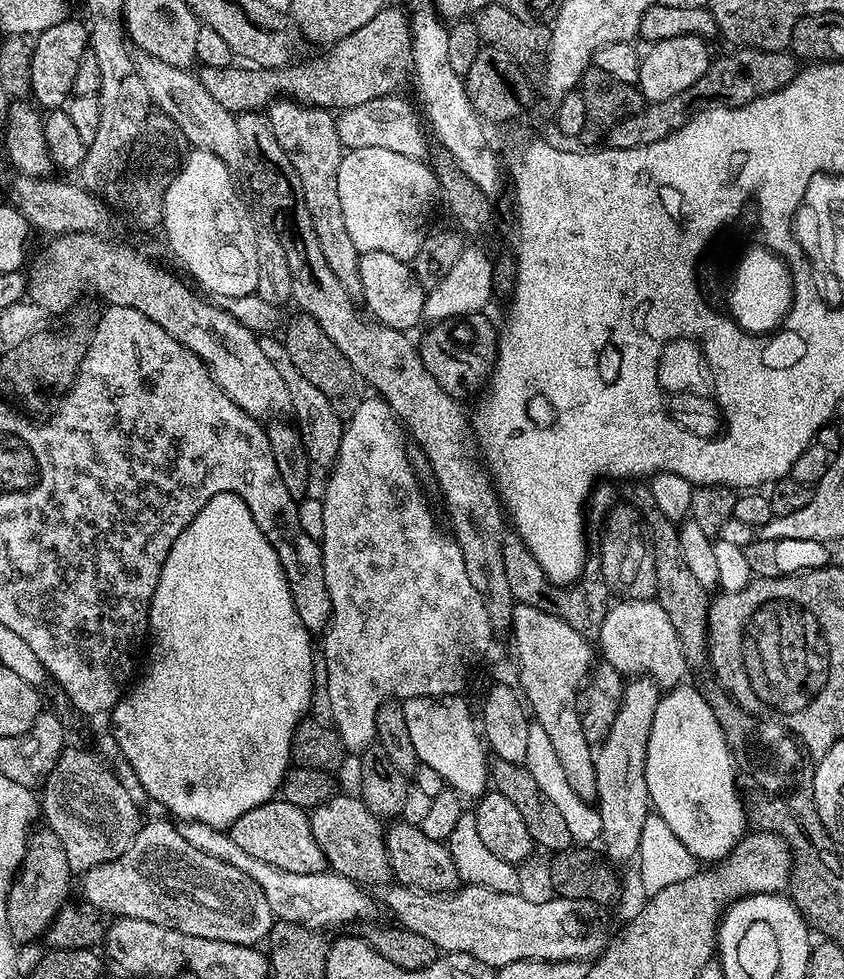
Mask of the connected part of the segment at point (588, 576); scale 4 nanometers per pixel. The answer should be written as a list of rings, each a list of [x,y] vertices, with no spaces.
[[[519,538],[505,539],[502,558],[506,566],[506,583],[510,585],[510,594],[516,604],[534,606],[546,614],[554,614],[554,618],[562,618],[566,626],[574,626],[574,630],[583,636],[599,637],[602,622],[610,607],[610,593],[604,581],[599,555],[589,555],[579,579],[575,584],[567,586],[554,583],[542,570],[542,566],[538,566],[532,551]]]

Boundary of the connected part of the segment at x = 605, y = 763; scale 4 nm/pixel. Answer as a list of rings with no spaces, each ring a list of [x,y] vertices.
[[[640,674],[635,678],[629,679],[624,685],[624,693],[622,694],[620,705],[618,706],[618,714],[614,717],[614,726],[610,726],[606,738],[600,741],[598,751],[594,756],[596,761],[596,799],[594,801],[594,807],[598,817],[598,836],[601,841],[604,839],[605,849],[603,848],[603,851],[606,853],[607,859],[616,866],[621,866],[620,864],[626,863],[631,856],[633,859],[633,857],[639,853],[640,839],[642,838],[642,826],[646,826],[646,818],[650,814],[650,801],[648,798],[648,791],[646,790],[646,746],[650,742],[650,726],[654,722],[654,710],[658,710],[658,702],[660,701],[661,695],[662,690],[652,677]]]

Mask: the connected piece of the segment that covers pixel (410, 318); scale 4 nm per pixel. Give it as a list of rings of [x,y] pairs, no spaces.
[[[362,252],[360,254],[360,291],[364,296],[363,307],[377,324],[384,324],[399,332],[411,333],[416,323],[421,323],[424,315],[426,289],[420,283],[409,261],[394,258],[394,254]]]

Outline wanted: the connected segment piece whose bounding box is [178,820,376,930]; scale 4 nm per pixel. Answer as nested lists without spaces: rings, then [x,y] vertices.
[[[193,820],[183,821],[179,831],[190,846],[202,850],[202,854],[210,854],[210,858],[218,858],[222,862],[230,862],[230,866],[238,866],[242,874],[246,874],[266,894],[266,902],[270,902],[270,910],[276,920],[285,920],[301,924],[307,928],[329,930],[335,924],[353,922],[368,922],[373,919],[376,904],[367,896],[365,889],[354,883],[350,878],[338,876],[331,870],[315,872],[314,874],[290,874],[286,870],[278,870],[278,866],[270,866],[257,856],[246,854],[238,842],[227,831],[206,826]]]

